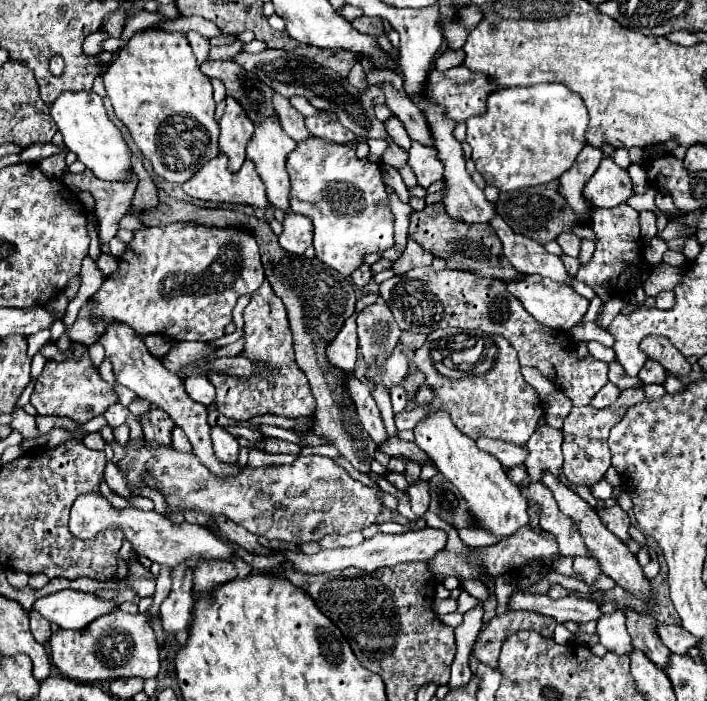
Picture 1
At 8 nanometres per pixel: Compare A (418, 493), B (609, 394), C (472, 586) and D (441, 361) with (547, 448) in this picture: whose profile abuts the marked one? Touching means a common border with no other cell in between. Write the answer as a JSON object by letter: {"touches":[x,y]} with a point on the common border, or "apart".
{"A":"apart","B":"apart","C":"apart","D":{"touches":[531,435]}}

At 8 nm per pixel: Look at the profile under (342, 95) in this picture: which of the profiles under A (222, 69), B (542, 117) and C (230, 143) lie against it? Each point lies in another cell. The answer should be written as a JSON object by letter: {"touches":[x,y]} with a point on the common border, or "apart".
{"A":{"touches":[239,64]},"B":"apart","C":"apart"}

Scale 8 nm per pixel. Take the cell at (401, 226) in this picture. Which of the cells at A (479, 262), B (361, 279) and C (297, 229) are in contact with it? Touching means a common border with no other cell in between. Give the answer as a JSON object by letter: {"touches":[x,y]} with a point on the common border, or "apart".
{"A":{"touches":[409,222]},"B":"apart","C":"apart"}

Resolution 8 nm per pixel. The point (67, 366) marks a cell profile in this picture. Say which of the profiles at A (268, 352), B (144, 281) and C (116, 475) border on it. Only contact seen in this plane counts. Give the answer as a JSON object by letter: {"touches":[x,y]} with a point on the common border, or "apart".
{"A":"apart","B":{"touches":[80,343]},"C":"apart"}

